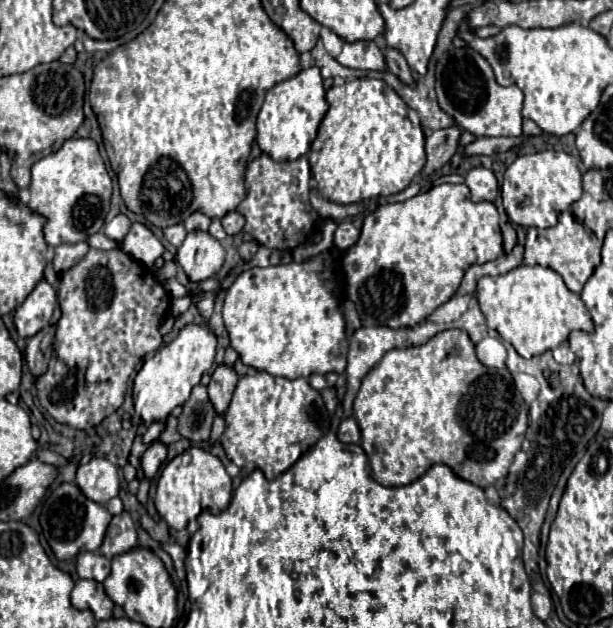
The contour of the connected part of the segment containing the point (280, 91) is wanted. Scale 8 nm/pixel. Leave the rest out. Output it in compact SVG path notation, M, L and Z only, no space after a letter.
M310 67L302 69L298 75L274 85L266 93L266 101L258 113L258 135L256 143L274 161L294 161L310 151L312 141L316 139L318 125L328 111L328 103L324 99L324 87L320 69Z

